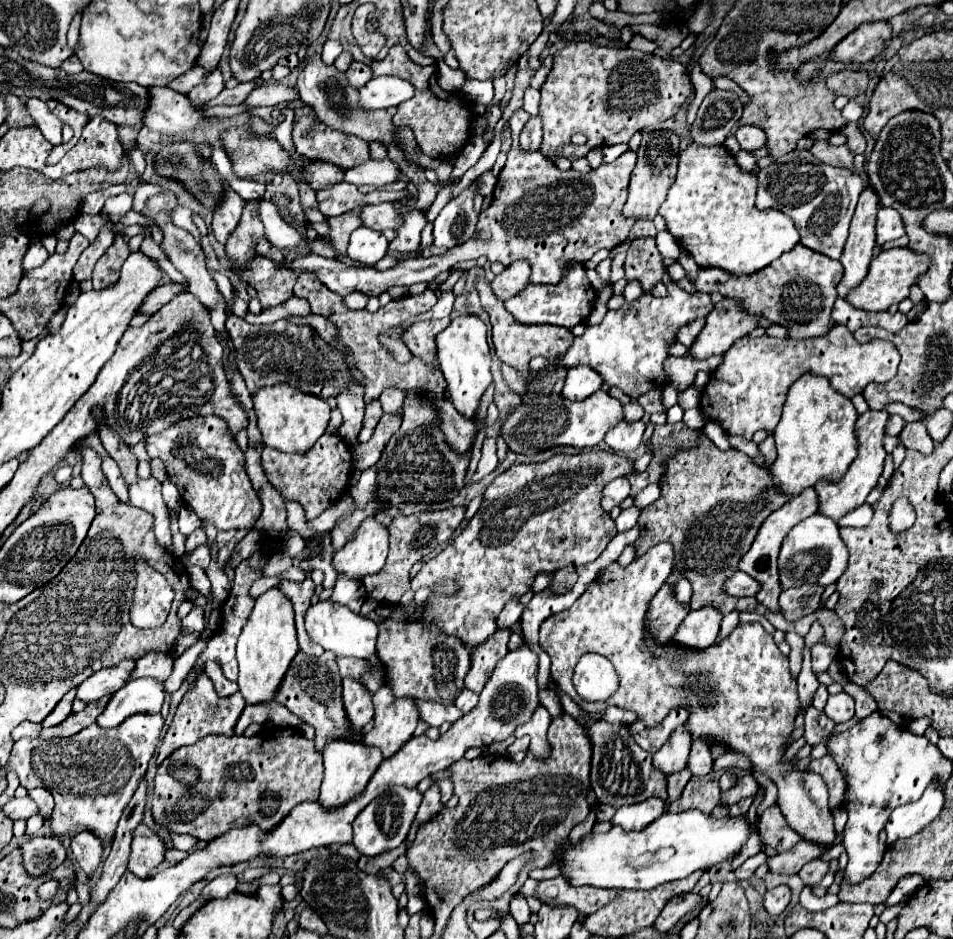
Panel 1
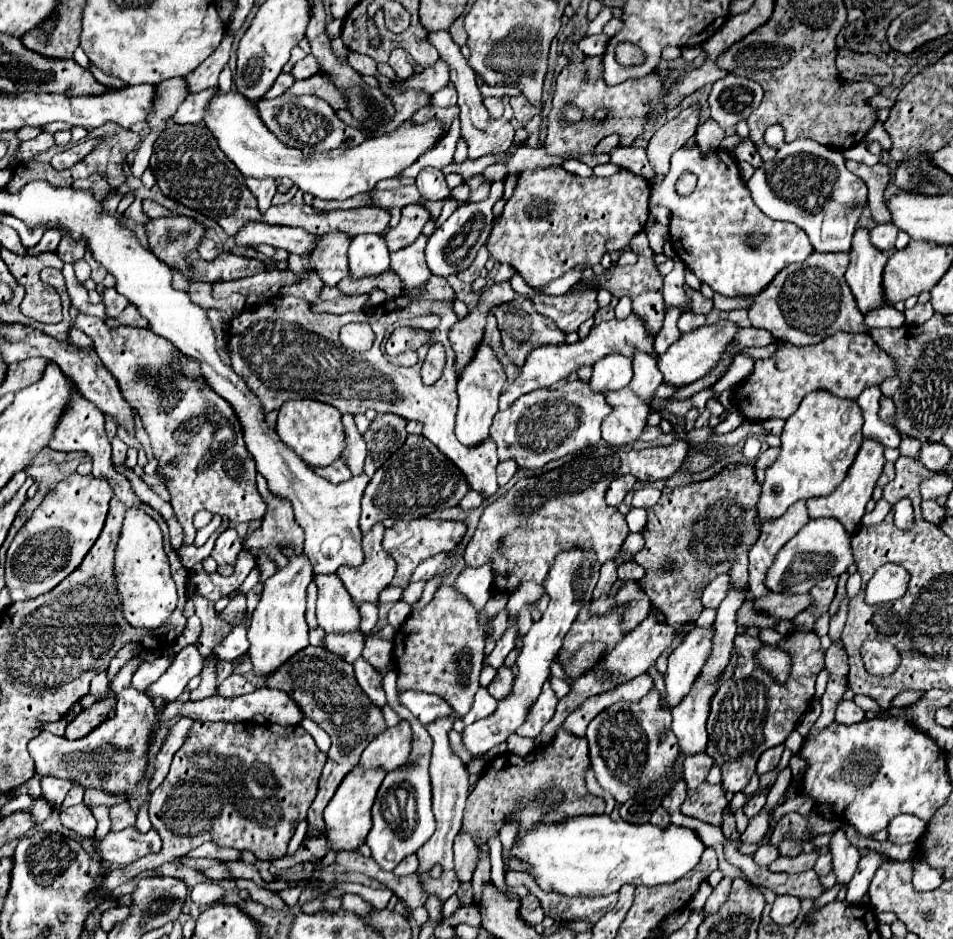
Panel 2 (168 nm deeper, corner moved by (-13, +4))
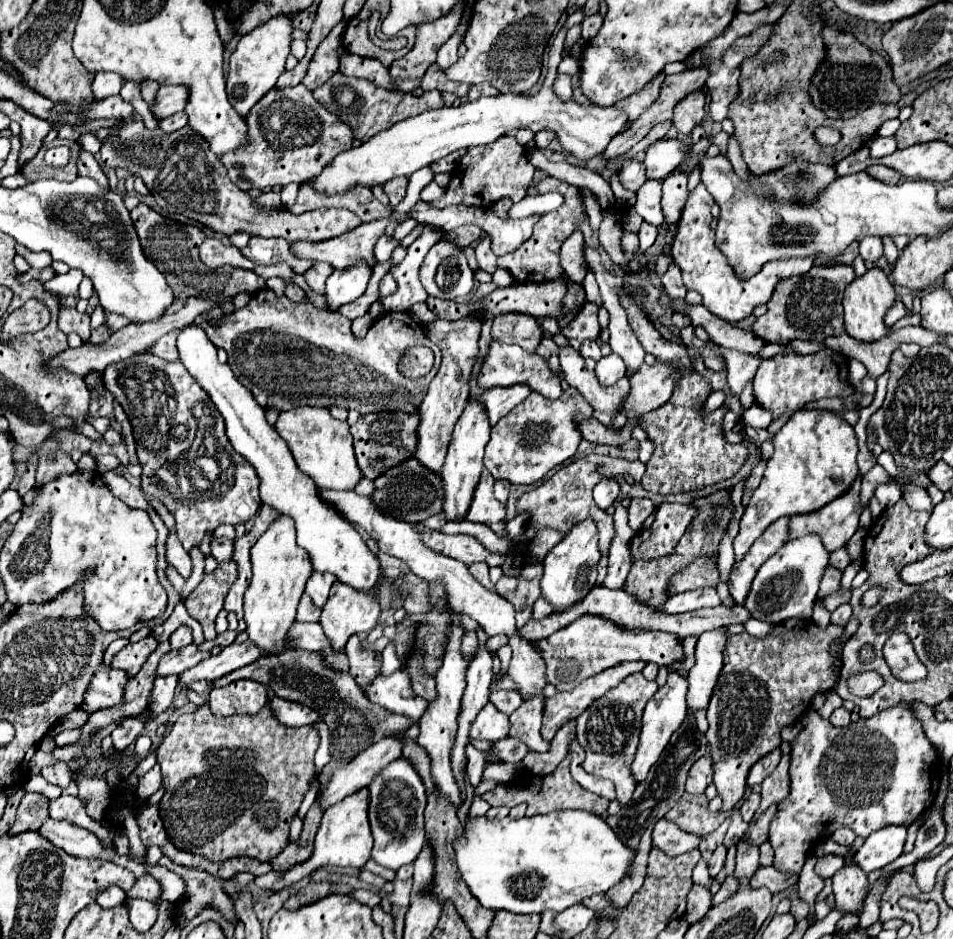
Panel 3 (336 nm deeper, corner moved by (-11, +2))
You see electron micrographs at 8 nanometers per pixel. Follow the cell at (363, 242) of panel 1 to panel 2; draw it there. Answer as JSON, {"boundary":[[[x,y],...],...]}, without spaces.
{"boundary":[[[362,234],[356,236],[348,250],[350,276],[364,278],[376,276],[390,268],[390,250],[384,234]]]}

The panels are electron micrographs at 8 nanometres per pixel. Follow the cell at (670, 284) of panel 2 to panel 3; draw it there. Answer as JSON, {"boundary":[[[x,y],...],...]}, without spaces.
{"boundary":[[[674,300],[674,302],[678,306],[684,306],[688,310],[692,324],[702,326],[708,332],[710,340],[718,346],[732,348],[738,352],[758,354],[762,350],[762,346],[766,344],[766,340],[758,338],[752,330],[742,330],[730,322],[722,322],[722,320],[714,318],[714,314],[710,314],[710,310],[706,310],[704,306],[688,306],[684,300]]]}

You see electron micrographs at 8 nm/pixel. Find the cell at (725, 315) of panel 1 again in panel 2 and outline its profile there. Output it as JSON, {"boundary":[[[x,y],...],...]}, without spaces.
{"boundary":[[[720,320],[710,326],[702,326],[696,332],[682,334],[678,342],[674,342],[662,356],[658,356],[658,368],[664,374],[666,382],[672,382],[676,386],[692,384],[700,378],[704,378],[722,358],[726,346],[734,340],[734,336],[740,332],[740,326],[730,320]]]}

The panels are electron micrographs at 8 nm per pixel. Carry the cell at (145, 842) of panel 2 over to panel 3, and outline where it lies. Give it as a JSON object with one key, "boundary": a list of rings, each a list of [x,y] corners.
{"boundary":[[[48,818],[38,828],[38,834],[42,838],[46,838],[48,842],[52,842],[54,846],[58,846],[60,850],[64,850],[64,852],[68,852],[72,856],[78,856],[78,858],[110,860],[116,854],[114,846],[104,850],[100,840],[92,832],[88,832],[88,830],[68,822],[68,820],[52,820],[52,818]]]}

